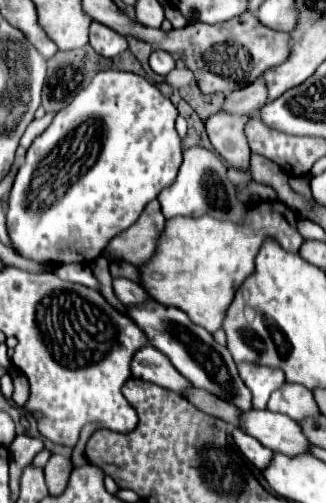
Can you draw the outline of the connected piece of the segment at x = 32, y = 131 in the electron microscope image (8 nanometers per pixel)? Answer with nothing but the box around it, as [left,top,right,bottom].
[20,120,48,148]

